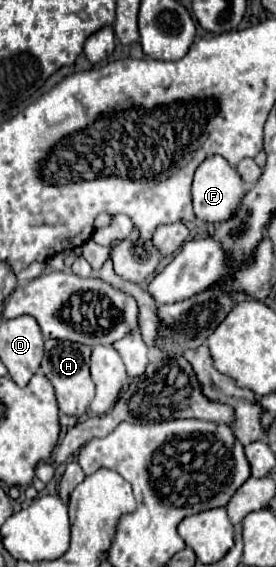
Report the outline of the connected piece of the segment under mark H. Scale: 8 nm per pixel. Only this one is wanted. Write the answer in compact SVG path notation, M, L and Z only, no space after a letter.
M47 340L45 342L45 356L41 362L41 370L45 372L45 376L51 380L55 388L59 410L67 416L81 418L87 412L95 396L95 386L89 376L89 356L91 356L91 348L79 342L71 342L71 340Z

